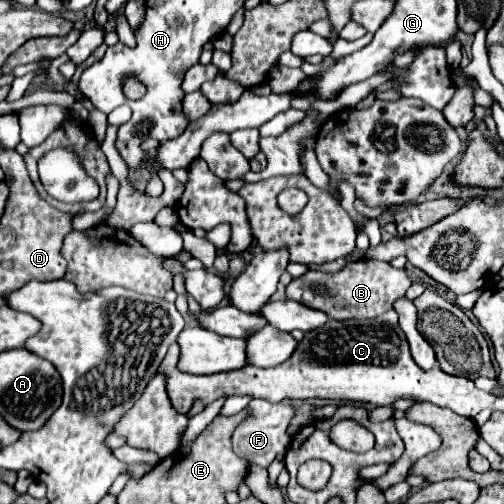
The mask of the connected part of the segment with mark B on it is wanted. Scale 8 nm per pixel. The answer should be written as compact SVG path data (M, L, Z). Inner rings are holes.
M364 260L352 262L344 270L336 274L324 272L306 272L304 276L292 280L286 286L286 298L296 300L308 308L322 310L332 320L348 320L348 318L378 318L380 314L392 310L394 300L402 298L410 288L410 280L404 270L392 268L386 262Z

